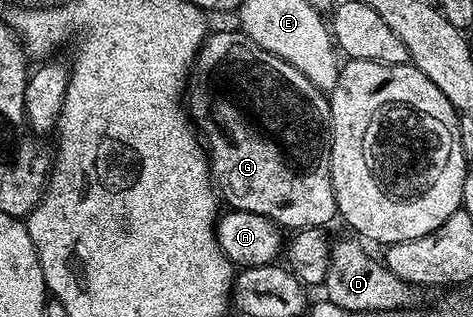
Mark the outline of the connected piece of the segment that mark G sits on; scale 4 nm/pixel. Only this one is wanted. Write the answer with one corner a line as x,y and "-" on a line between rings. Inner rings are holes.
241,30
211,31
190,66
184,104
206,149
210,179
233,211
260,214
283,230
325,229
326,223
338,216
330,177
330,102
327,93
312,86
296,66
268,54

